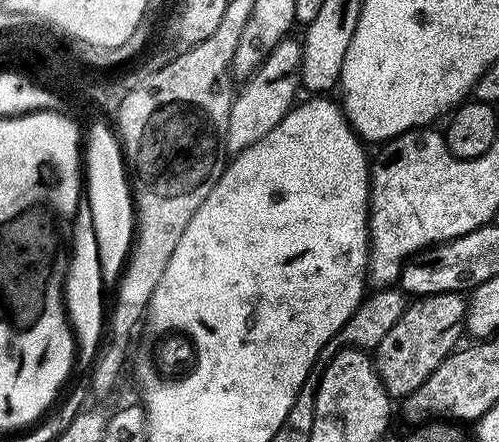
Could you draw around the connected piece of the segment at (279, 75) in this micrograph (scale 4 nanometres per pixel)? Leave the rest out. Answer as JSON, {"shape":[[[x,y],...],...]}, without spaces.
{"shape":[[[287,37],[260,62],[258,69],[235,93],[227,118],[227,136],[224,137],[225,151],[231,155],[240,154],[251,144],[257,143],[270,132],[288,114],[295,103],[296,90],[299,91],[299,73],[301,64],[301,43],[293,37]]]}

